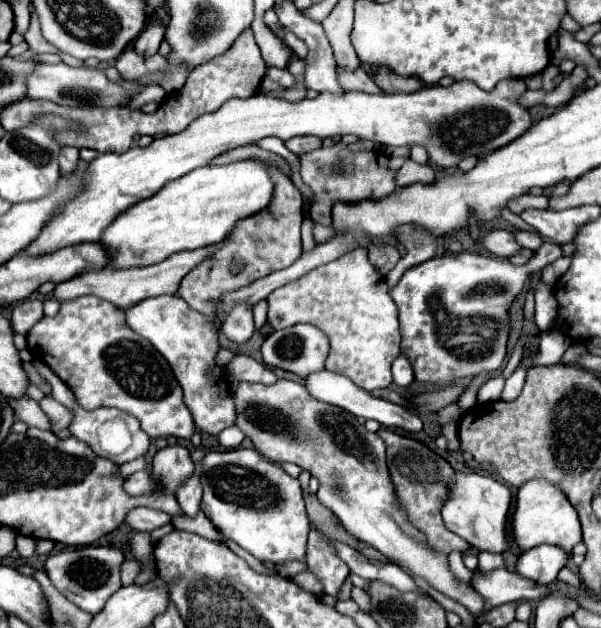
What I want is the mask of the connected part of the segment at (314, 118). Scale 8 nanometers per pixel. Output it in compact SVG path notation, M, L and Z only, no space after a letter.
M509 79L509 81L501 81L493 91L483 91L469 81L457 81L451 87L433 85L433 87L423 87L417 93L381 93L381 95L357 93L357 91L321 93L315 99L305 97L297 103L269 97L263 93L255 93L249 99L229 99L217 111L205 113L199 119L195 119L189 125L189 129L181 133L155 137L155 141L147 147L131 147L125 153L105 153L105 155L99 155L95 161L91 161L89 173L85 177L87 189L43 227L41 235L27 247L27 251L29 255L39 255L39 253L53 253L53 249L77 245L83 241L99 241L101 233L115 221L115 217L119 217L119 213L125 213L135 203L147 197L153 197L159 189L165 187L165 183L171 183L197 167L209 165L221 153L227 153L243 145L255 145L265 137L279 137L281 141L287 141L295 135L317 135L325 139L325 137L339 137L339 135L351 133L355 137L369 139L379 145L391 145L391 147L421 145L427 149L431 165L441 169L453 169L461 159L471 155L485 157L495 149L511 143L513 139L517 139L521 133L529 129L531 125L529 111L517 103L517 99L523 95L525 89L527 85L523 79Z

